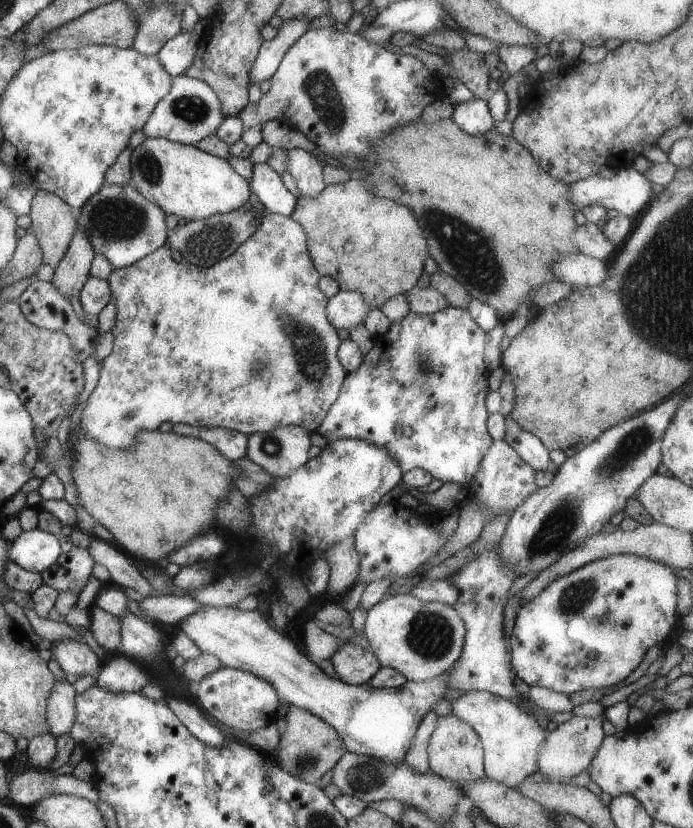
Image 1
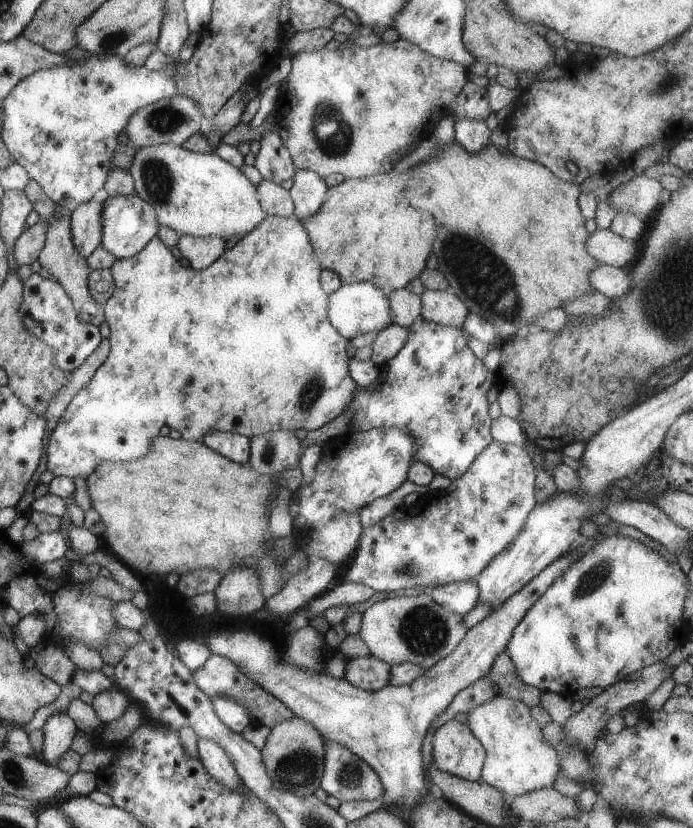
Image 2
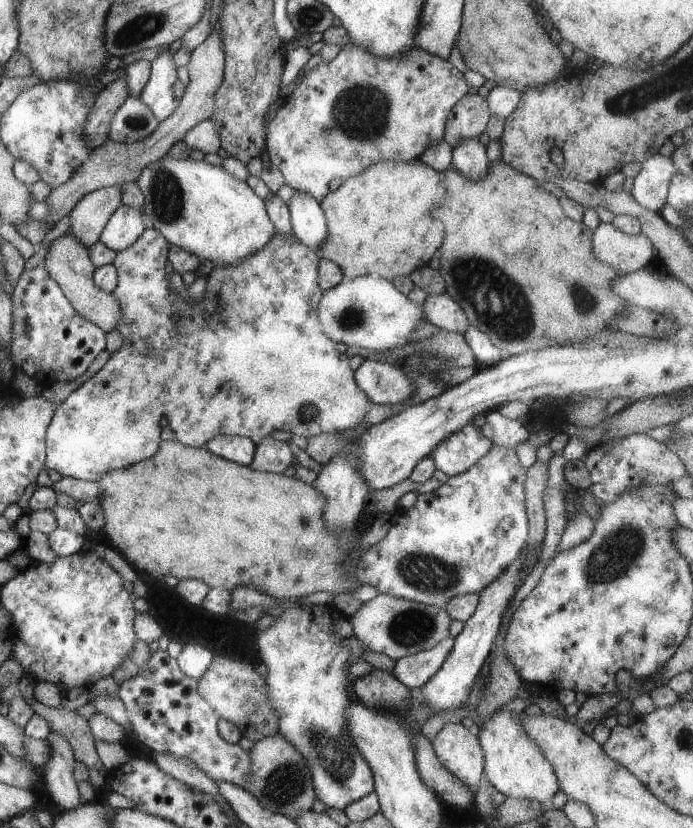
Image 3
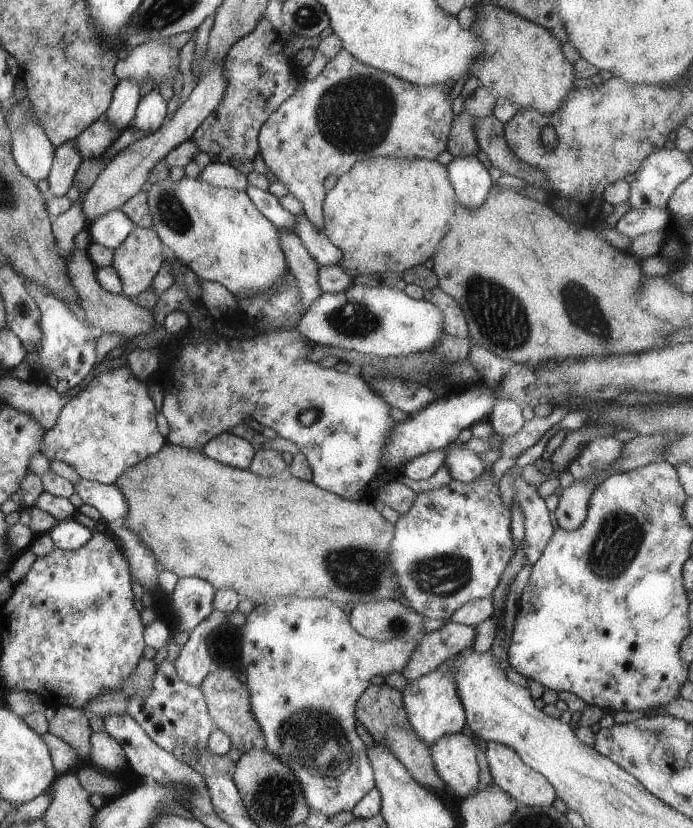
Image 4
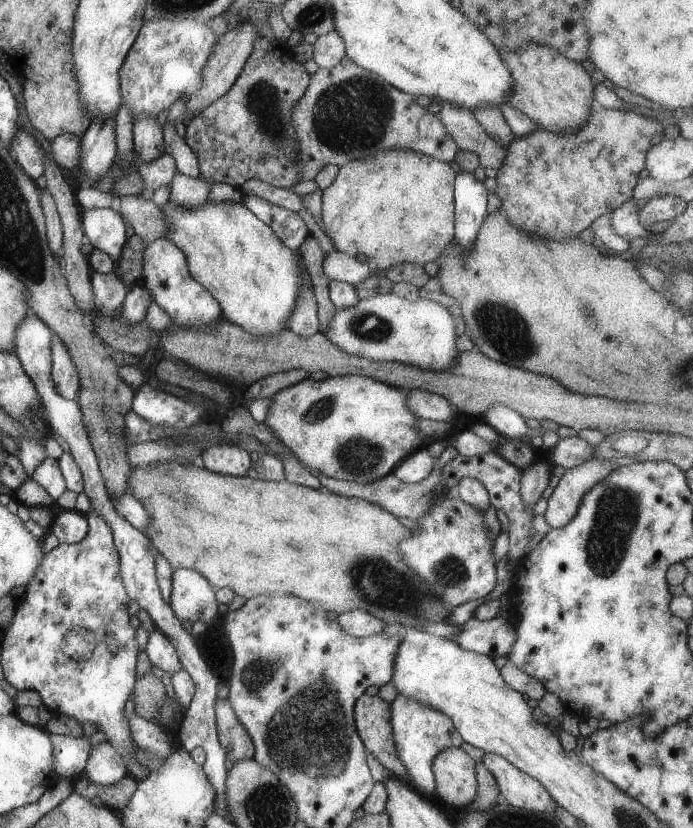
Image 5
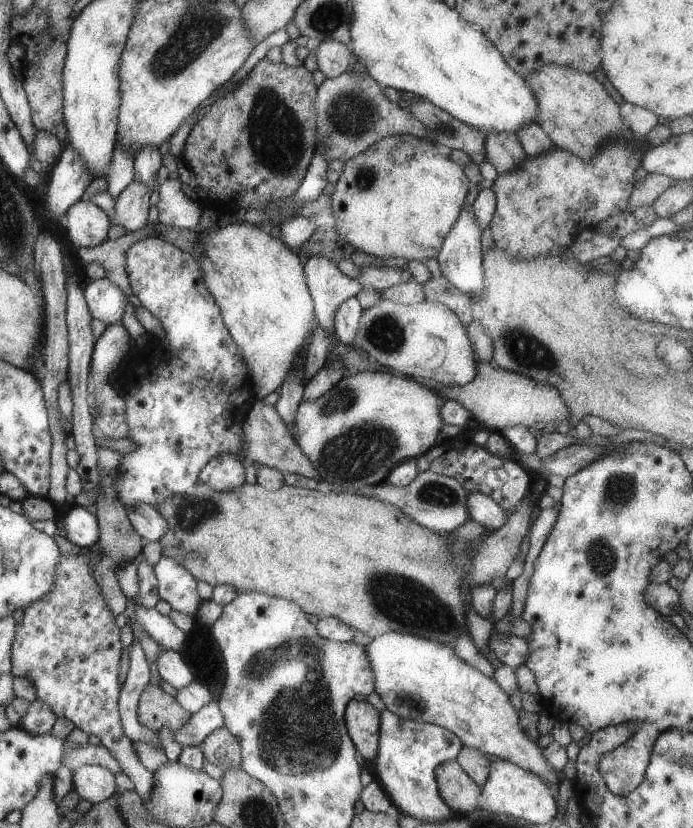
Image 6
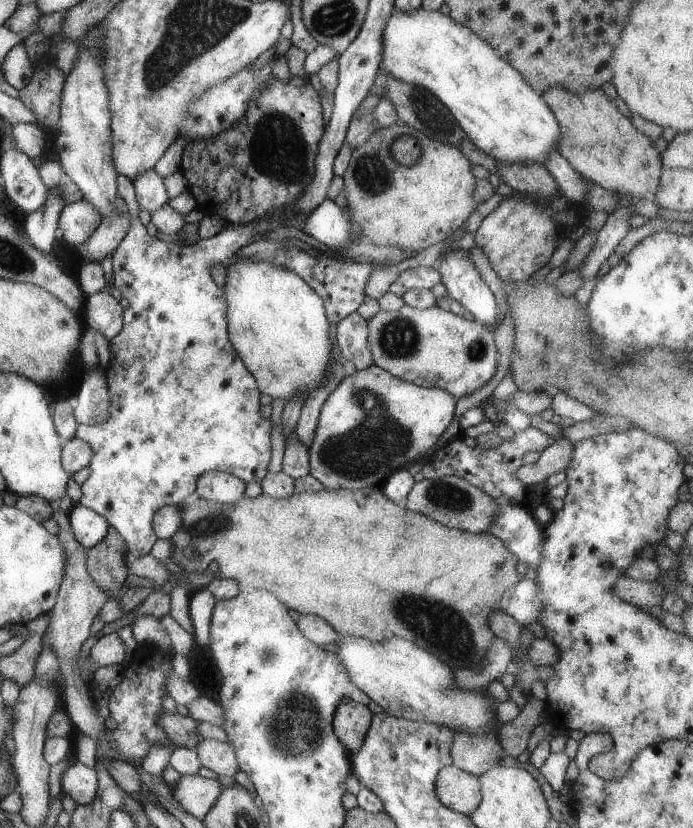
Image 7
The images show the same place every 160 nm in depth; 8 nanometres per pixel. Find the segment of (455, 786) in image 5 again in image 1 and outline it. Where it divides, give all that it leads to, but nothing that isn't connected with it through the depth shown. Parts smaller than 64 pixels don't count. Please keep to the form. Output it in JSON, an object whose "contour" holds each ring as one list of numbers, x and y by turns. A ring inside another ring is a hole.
{"contour":[[452,713,438,717,436,728,428,743,429,770,445,779,458,783,475,783,488,779,483,759,483,746,476,731]]}

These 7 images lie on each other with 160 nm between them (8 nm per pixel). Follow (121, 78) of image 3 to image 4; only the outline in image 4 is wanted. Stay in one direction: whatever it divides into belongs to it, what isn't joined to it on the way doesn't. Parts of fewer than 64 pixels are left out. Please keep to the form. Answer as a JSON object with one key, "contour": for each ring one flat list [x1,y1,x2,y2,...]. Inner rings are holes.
{"contour":[[74,139,68,140,66,144,58,147,55,150,52,169,46,178,49,195,58,196,58,198,65,196,74,182,78,166,82,162,82,156,74,144]]}

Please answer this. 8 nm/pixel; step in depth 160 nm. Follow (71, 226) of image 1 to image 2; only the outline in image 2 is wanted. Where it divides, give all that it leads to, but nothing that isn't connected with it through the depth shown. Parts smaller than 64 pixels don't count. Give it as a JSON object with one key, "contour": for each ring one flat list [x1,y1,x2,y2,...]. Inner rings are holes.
{"contour":[[30,180,24,188,28,200,32,203,33,212,40,216,42,222,48,224,48,234,46,234,46,244,39,254,40,265,45,268,55,280,65,288,65,292,72,298,76,305,77,312,80,315,81,322,100,327,106,320,104,306,96,302,89,292,88,278,91,269,88,267,87,259,78,254,76,246,72,241,69,216,58,216,56,214,56,204,42,191,38,182]]}

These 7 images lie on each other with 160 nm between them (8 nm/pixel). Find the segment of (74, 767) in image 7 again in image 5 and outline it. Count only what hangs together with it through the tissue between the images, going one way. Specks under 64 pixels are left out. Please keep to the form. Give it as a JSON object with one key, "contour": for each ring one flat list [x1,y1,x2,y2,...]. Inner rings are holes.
{"contour":[[102,742,93,746,82,776,98,786,114,786,127,773,120,750,110,742]]}

